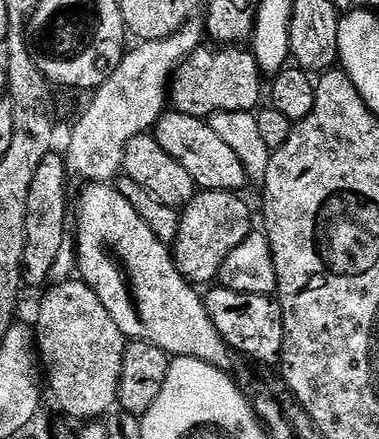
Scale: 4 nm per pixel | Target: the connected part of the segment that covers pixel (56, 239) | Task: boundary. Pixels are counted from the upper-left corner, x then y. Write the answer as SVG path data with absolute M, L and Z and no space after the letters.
M58 152L45 155L33 183L29 187L29 207L25 218L25 259L23 260L24 286L39 289L52 280L53 265L61 252L61 243L68 240L67 233L67 177L66 160Z

